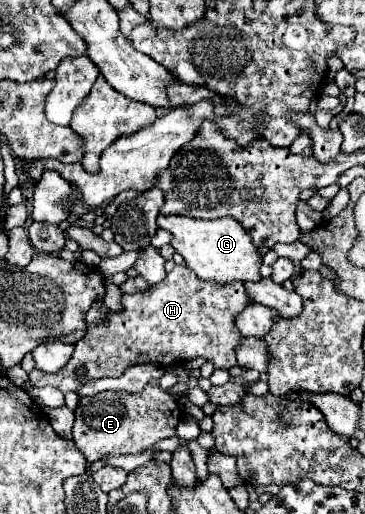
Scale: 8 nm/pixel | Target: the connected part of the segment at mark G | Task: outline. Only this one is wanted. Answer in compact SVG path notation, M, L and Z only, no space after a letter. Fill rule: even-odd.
M159 216L159 228L165 228L173 234L171 246L183 256L185 264L207 282L231 284L231 282L255 282L261 280L259 266L263 264L261 254L253 246L249 234L233 218L217 220L199 220L189 216Z

